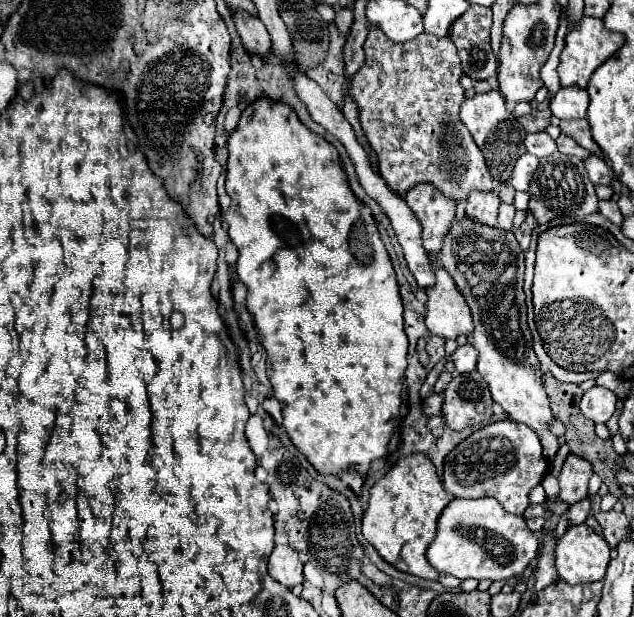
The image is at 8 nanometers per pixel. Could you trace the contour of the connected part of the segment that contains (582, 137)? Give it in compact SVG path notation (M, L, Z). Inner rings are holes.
M582 118L582 120L562 120L562 122L560 122L560 130L562 130L564 134L568 134L570 138L574 138L580 146L584 146L586 150L590 150L592 154L602 156L602 150L600 150L598 144L592 140L590 126L588 126L588 120L586 120L586 118Z

